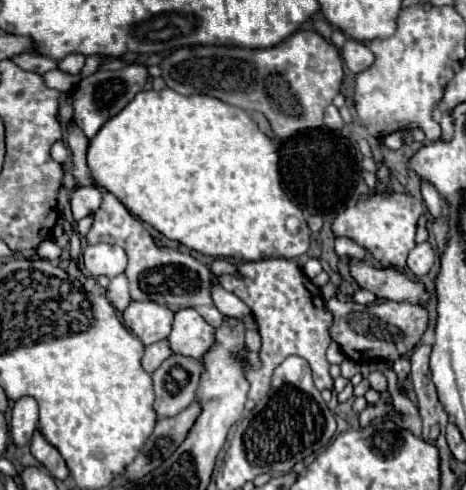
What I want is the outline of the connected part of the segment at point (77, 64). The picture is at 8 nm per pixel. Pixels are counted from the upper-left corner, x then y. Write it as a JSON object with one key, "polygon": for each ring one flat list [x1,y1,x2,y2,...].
{"polygon":[[70,54,68,58,58,62,58,68,68,74,78,74,82,70,82,66,84,66,84,56,80,56,80,54]]}

